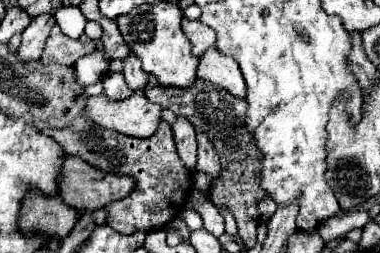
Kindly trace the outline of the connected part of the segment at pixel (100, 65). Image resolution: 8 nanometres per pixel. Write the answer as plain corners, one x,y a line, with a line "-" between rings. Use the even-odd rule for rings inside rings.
96,50
94,54
82,56
74,64
74,76
80,86
92,86
100,82
102,72
108,72
108,60
102,58
102,54

